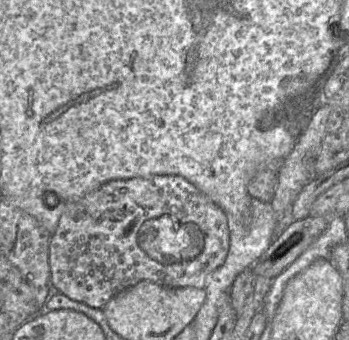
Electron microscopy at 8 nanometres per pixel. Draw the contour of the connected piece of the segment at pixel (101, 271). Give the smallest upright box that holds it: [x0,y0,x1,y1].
[49,175,229,308]

